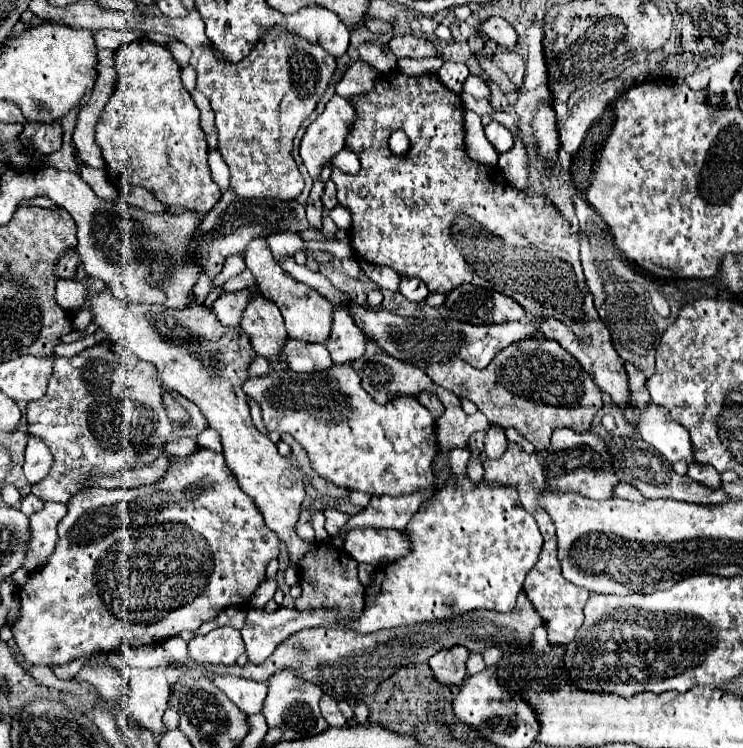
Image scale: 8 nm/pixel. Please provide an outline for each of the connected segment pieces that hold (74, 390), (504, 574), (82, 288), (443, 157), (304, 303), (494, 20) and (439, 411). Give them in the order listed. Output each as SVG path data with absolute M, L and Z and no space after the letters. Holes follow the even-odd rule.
M101 342L93 348L71 356L71 358L55 358L53 360L53 374L47 384L47 392L41 400L33 400L27 404L27 434L41 438L53 456L53 466L47 478L31 486L31 492L39 496L43 502L67 502L75 492L85 488L85 480L91 474L105 474L113 476L119 468L135 468L139 464L147 464L163 454L165 442L175 442L183 436L199 436L207 428L207 420L201 410L183 398L179 392L169 392L177 402L185 406L191 414L191 422L185 428L175 426L163 408L163 394L165 388L157 376L157 370L151 362L139 360L127 346Z
M469 476L447 480L433 496L435 500L411 518L405 528L405 534L411 542L411 552L389 562L385 568L373 574L371 582L365 588L365 608L359 618L343 620L335 608L311 608L311 610L295 610L295 608L279 608L273 614L261 608L247 608L247 618L241 628L243 642L247 646L249 660L263 662L269 658L275 648L287 640L293 632L303 628L319 628L319 626L337 626L347 628L359 634L371 634L385 628L399 626L417 626L425 622L443 622L453 616L471 612L471 610L495 610L495 612L511 612L515 608L515 600L519 590L523 590L523 580L527 572L535 566L543 536L537 528L537 522L519 502L517 490L513 486L501 482L485 482L479 480L473 484Z
M85 276L83 282L81 282L81 280L77 280L77 282L73 282L73 280L61 280L61 282L57 284L57 294L55 294L55 298L57 298L57 302L59 302L65 310L77 312L79 308L83 308L85 300L87 300L89 288L91 288L91 292L93 292L93 290L97 290L97 292L109 290L109 286L107 286L105 282L101 282L101 280L97 280L97 278L87 278L87 276Z
M395 70L381 74L369 94L351 98L351 102L357 110L357 118L347 136L347 148L359 156L361 170L357 174L345 174L333 168L331 180L337 186L339 204L353 214L349 234L353 250L357 252L355 256L377 266L391 266L397 274L415 276L425 282L429 292L447 294L461 284L475 284L519 300L547 338L557 340L569 350L619 408L631 410L627 406L629 390L623 360L611 344L611 334L601 322L593 306L593 294L583 278L579 234L547 196L517 190L503 176L499 166L485 166L467 156L463 126L465 106L459 94L447 90L435 74L409 78ZM395 130L403 130L409 136L413 158L391 154L387 140ZM539 316L545 316L545 322L541 322Z
M255 238L255 240L251 240L251 244L247 244L245 262L247 262L247 268L253 272L253 276L257 280L257 288L263 294L263 298L277 304L277 308L281 310L289 338L299 340L299 342L307 342L307 344L315 344L315 342L323 344L329 338L331 320L333 320L333 304L325 296L321 296L317 290L291 278L275 262L265 238Z
M491 16L491 18L487 18L485 22L481 22L481 32L483 32L489 40L497 42L497 44L503 46L503 48L511 48L511 50L515 48L517 34L515 34L513 26L511 26L507 20L503 20L501 16Z
M421 392L419 396L417 396L417 400L431 412L431 416L437 420L439 416L443 416L443 412L445 412L445 408L443 408L443 404L441 404L441 400L435 396L435 394L429 394L429 392Z

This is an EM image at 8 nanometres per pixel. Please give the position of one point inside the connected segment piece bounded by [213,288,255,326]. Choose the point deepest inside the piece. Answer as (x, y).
(228, 307)

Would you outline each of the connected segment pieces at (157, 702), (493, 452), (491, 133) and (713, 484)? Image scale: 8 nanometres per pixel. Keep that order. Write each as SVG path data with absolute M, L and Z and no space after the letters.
M131 670L131 694L123 706L139 724L157 732L157 724L163 724L163 712L169 708L171 684L165 670Z
M491 425L484 441L484 451L487 458L489 460L497 460L497 458L503 456L505 450L507 450L507 438L505 438L503 428Z
M489 122L487 128L484 128L484 133L497 152L509 152L513 148L511 132L499 122Z
M691 462L687 476L691 476L693 480L697 480L699 484L705 484L709 488L719 488L719 482L721 482L719 480L719 472L715 468L711 468L711 464Z

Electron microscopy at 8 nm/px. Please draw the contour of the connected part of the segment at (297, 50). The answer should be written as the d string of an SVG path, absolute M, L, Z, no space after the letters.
M273 28L253 50L247 58L243 58L241 62L237 64L221 64L219 60L215 60L211 56L211 50L209 48L193 48L193 54L189 58L189 64L197 70L197 90L203 92L209 102L211 102L211 110L215 112L215 126L217 126L217 132L219 132L219 152L223 154L229 170L231 170L231 186L235 188L235 192L243 198L279 198L279 200L297 200L299 194L303 192L303 178L301 178L301 172L291 156L291 150L293 150L293 138L299 130L299 126L303 124L303 120L307 120L311 116L311 112L315 110L317 102L321 100L321 96L325 94L325 88L337 68L337 60L333 56L329 56L327 52L323 52L323 48L319 48L317 44L307 44L307 40L299 40L299 36L291 36L291 32L283 32L279 28Z

